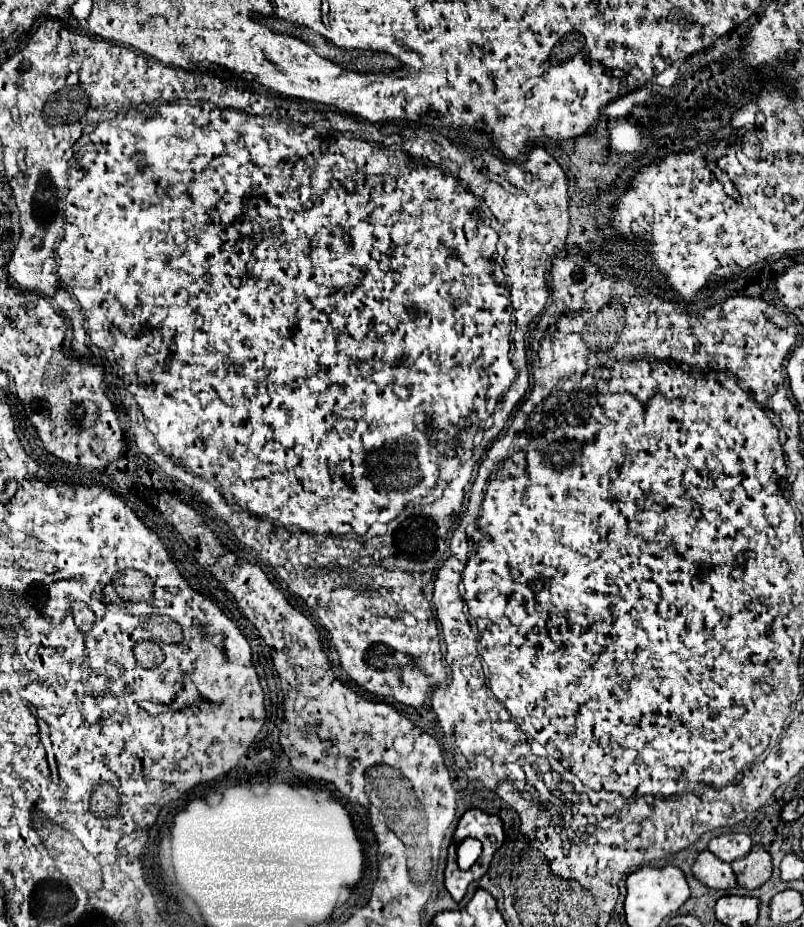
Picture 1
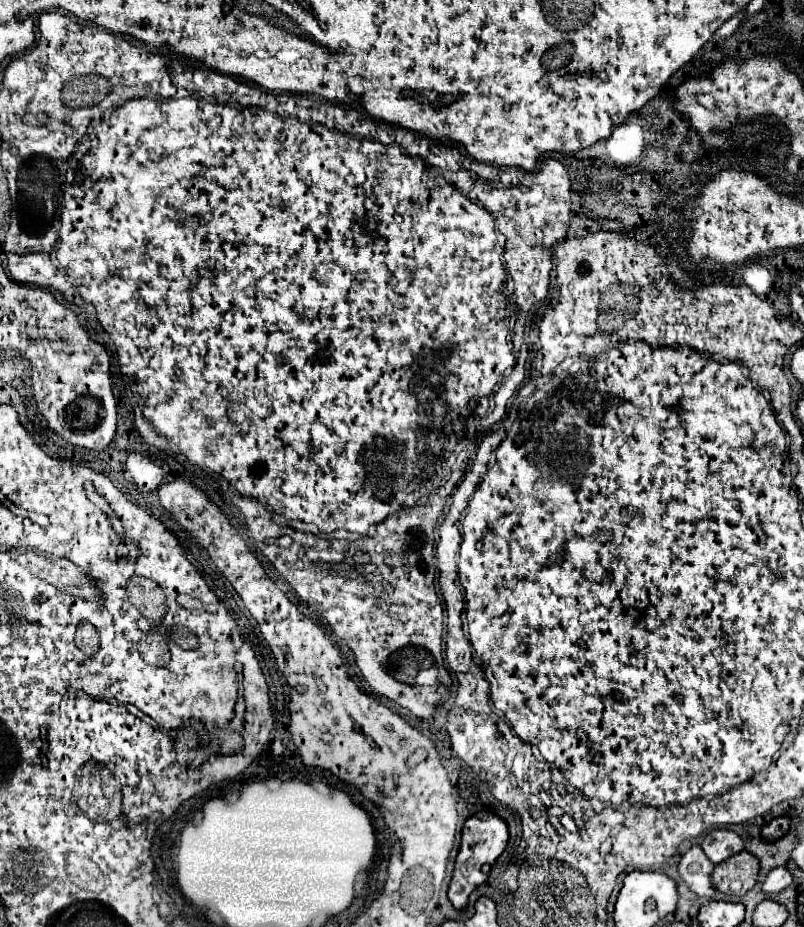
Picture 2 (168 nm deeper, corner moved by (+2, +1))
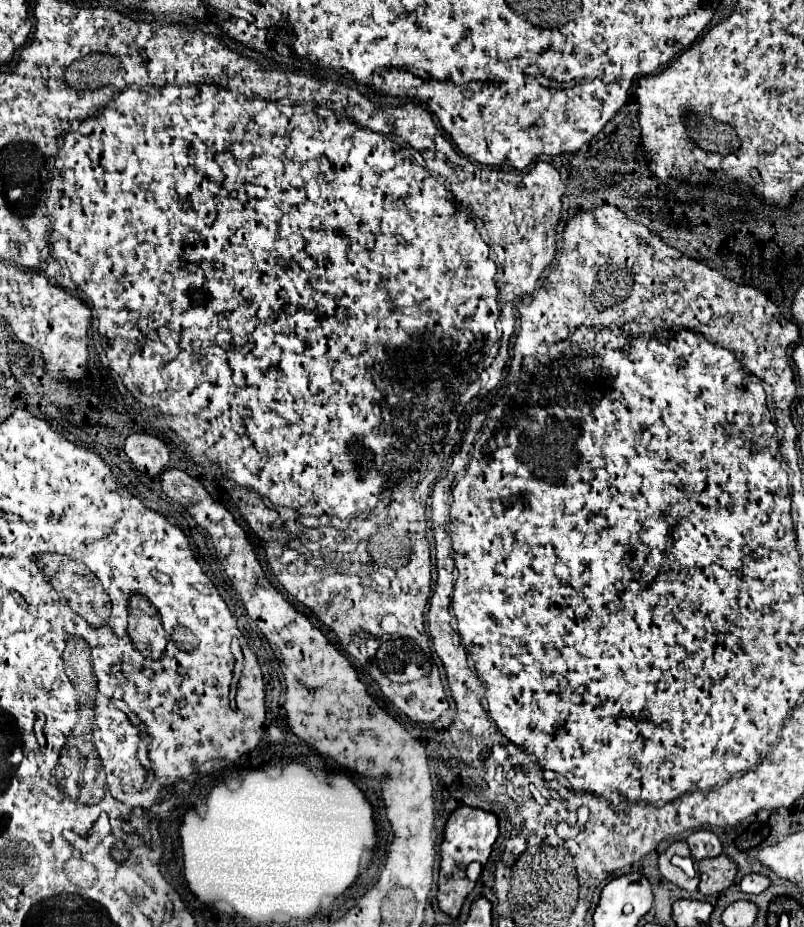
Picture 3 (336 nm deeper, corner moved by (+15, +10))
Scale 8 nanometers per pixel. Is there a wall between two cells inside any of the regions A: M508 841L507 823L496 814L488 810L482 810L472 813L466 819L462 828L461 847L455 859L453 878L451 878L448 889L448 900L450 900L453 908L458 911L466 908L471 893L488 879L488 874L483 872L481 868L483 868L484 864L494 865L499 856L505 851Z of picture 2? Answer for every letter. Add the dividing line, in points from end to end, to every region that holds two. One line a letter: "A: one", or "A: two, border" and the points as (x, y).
A: one

